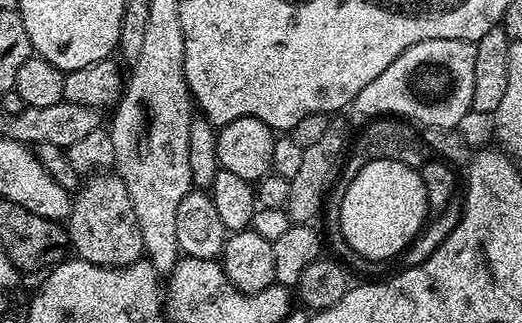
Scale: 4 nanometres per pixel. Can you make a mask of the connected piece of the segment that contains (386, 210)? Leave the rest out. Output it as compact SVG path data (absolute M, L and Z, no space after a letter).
M375 160L356 172L358 174L350 180L341 198L341 234L346 244L361 258L374 258L377 262L393 258L420 232L429 210L427 192L420 173L414 167L399 164L395 160Z

